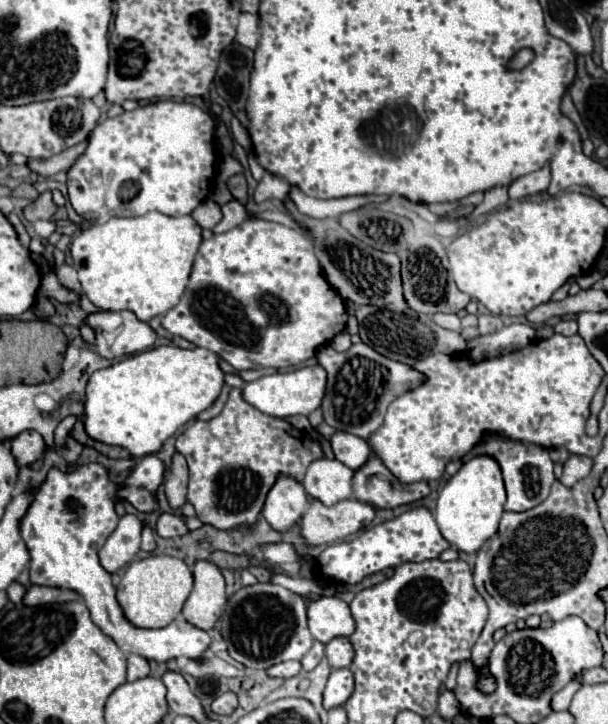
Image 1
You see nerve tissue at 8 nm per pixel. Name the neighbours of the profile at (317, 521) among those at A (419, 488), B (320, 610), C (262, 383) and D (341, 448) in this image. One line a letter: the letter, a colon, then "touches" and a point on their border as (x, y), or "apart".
A: touches (365, 502)
B: apart
C: apart
D: apart

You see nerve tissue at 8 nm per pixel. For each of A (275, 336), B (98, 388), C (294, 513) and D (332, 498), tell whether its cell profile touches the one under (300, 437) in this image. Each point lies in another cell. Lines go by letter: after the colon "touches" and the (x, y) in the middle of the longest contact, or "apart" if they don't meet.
A: apart
B: touches (187, 424)
C: touches (274, 484)
D: touches (309, 465)

